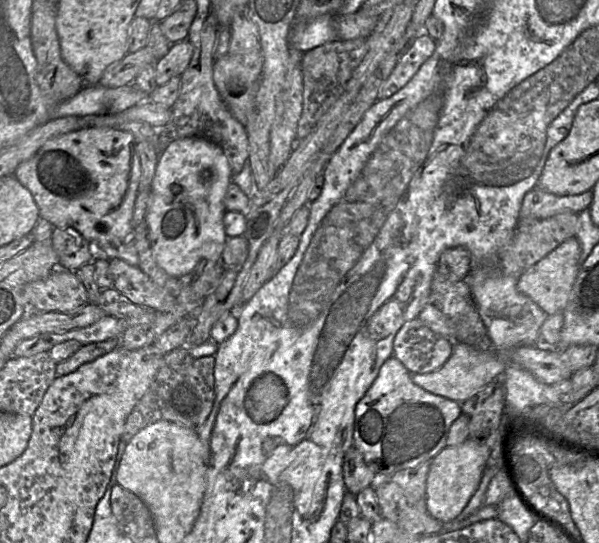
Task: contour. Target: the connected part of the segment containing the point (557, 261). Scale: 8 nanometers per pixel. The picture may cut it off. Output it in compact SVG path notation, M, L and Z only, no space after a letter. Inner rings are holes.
M576 237L567 239L522 274L517 282L518 291L532 299L547 315L562 312L580 269L580 253L578 239Z

